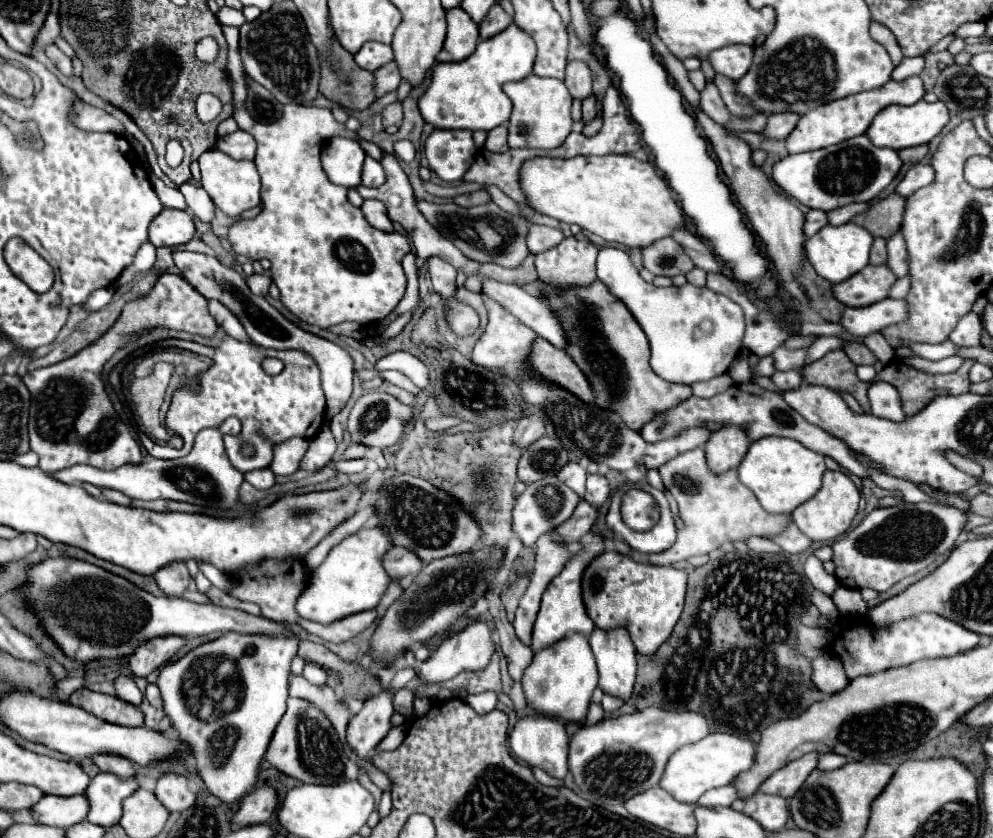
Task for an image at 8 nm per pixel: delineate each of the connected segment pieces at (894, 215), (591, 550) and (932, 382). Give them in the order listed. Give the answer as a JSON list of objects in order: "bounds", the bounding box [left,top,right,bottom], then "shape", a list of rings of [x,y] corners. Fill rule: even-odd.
[{"bounds":[852,192,906,240],"shape":[[[892,192],[890,196],[878,200],[878,202],[872,202],[868,212],[854,216],[852,222],[866,228],[874,238],[880,236],[880,238],[888,240],[892,234],[896,234],[900,230],[904,206],[906,206],[906,200],[900,194]]]},{"bounds":[532,534,606,652],"shape":[[[592,534],[588,538],[588,542],[580,544],[580,550],[568,560],[568,564],[562,568],[562,572],[558,576],[552,578],[552,582],[548,584],[548,588],[542,594],[542,604],[540,604],[540,612],[534,624],[534,634],[532,634],[532,650],[538,652],[540,648],[552,646],[556,640],[562,640],[568,634],[580,632],[580,634],[590,634],[594,630],[592,620],[588,618],[588,612],[584,608],[584,600],[582,600],[582,572],[588,568],[588,564],[600,556],[606,548],[604,544],[604,536],[602,534]]]},{"bounds":[876,358,970,416],"shape":[[[896,358],[878,372],[876,380],[890,382],[902,398],[904,414],[912,416],[912,414],[918,414],[936,396],[942,396],[942,394],[956,396],[956,394],[968,392],[968,386],[970,386],[968,370],[970,366],[960,366],[956,372],[950,372],[946,376],[930,376],[922,370],[906,366],[906,362]]]}]

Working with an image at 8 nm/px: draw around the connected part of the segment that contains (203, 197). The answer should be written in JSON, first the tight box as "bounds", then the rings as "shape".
{"bounds":[178,182,212,222],"shape":[[[190,182],[182,184],[178,190],[180,190],[180,192],[184,194],[184,198],[186,198],[188,212],[190,212],[192,216],[200,218],[202,222],[210,222],[210,220],[208,220],[208,214],[212,214],[212,204],[208,206],[210,196],[208,196],[198,184],[190,184]]]}

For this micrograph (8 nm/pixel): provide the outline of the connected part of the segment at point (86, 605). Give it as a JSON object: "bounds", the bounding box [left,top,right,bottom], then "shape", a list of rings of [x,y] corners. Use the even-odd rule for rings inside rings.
{"bounds":[26,558,292,664],"shape":[[[48,558],[32,566],[28,570],[26,594],[32,608],[42,618],[46,632],[58,642],[66,656],[82,664],[98,658],[130,656],[140,642],[168,634],[204,636],[212,632],[238,632],[272,638],[292,636],[286,626],[236,608],[194,604],[168,596],[156,598],[116,574],[74,558]]]}

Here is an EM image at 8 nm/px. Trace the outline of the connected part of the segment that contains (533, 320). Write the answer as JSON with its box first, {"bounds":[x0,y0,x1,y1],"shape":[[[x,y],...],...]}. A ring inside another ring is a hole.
{"bounds":[482,278,566,348],"shape":[[[482,278],[482,290],[484,296],[496,300],[502,308],[506,308],[510,314],[514,314],[522,324],[532,328],[538,336],[548,340],[556,348],[566,346],[564,330],[558,322],[558,318],[552,314],[552,310],[530,296],[524,288],[516,284],[504,284],[490,278]]]}

